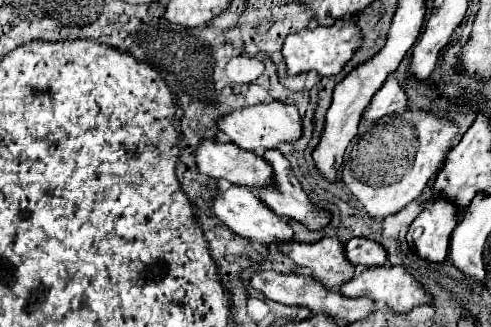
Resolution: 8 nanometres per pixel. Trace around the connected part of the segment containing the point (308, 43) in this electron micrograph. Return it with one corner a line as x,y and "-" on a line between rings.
339,19
333,27
317,27
313,31
305,29
305,31
289,35
283,45
283,59
287,63
289,75
317,71
319,75
331,77
331,75
341,73
341,69
349,63
349,59
361,47
361,43
363,43
361,29
349,19

